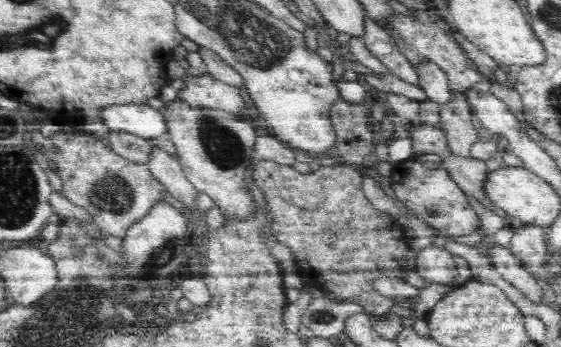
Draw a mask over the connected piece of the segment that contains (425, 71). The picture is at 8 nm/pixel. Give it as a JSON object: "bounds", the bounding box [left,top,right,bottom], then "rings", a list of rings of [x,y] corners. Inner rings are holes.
{"bounds":[414,60,453,105],"rings":[[[418,60],[414,69],[418,72],[419,86],[426,92],[428,99],[441,105],[452,101],[453,89],[449,86],[447,75],[435,62]]]}

